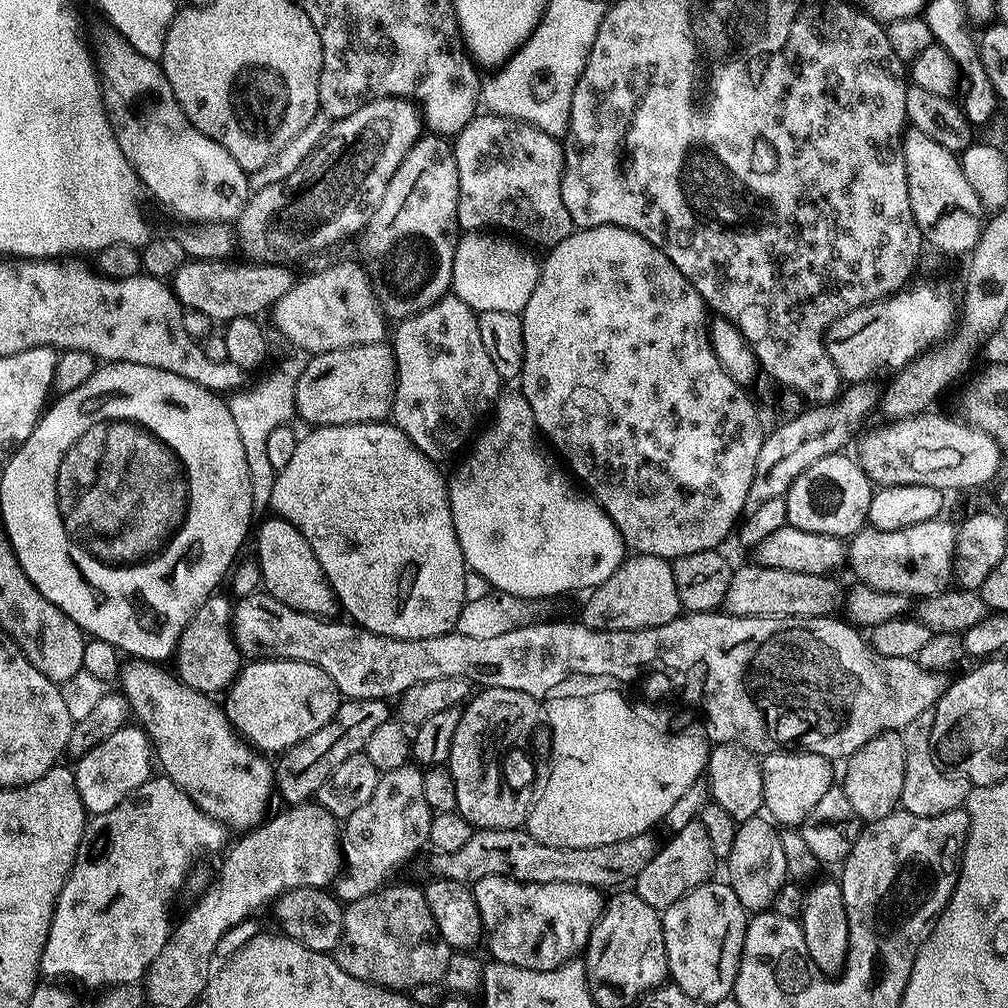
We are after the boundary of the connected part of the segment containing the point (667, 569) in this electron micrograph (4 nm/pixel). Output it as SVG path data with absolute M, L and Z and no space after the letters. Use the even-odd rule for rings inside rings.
M629 555L620 563L618 570L614 570L614 574L610 574L610 578L606 578L606 582L591 589L587 596L588 601L584 604L584 622L582 620L582 624L584 628L593 628L599 632L662 626L666 622L675 620L682 612L678 590L675 588L673 565L663 556Z

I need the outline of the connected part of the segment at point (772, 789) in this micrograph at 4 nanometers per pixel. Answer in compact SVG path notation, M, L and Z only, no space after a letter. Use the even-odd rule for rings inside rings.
M777 750L765 755L762 760L764 808L767 815L780 826L803 824L804 819L810 814L810 810L814 810L814 806L818 806L818 802L826 794L826 790L833 787L834 784L834 780L832 780L833 765L828 757L817 756L816 753L807 750L792 751L796 750Z

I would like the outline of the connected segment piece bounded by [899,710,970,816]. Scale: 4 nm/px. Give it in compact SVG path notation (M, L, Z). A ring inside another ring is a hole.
M935 711L923 712L918 714L918 718L914 718L914 722L910 722L902 729L906 766L899 807L910 814L933 816L934 814L946 814L955 808L964 808L970 791L967 780L959 775L949 774L936 759L932 742L935 717ZM947 774L952 776L947 776Z

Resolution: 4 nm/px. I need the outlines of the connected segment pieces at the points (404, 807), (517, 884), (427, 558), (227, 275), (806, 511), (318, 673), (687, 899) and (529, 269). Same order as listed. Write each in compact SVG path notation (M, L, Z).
M409 762L398 767L397 770L390 770L381 773L378 786L375 787L371 800L366 802L359 810L354 810L344 822L344 847L343 855L347 865L351 866L351 876L341 877L334 886L335 895L345 903L352 903L358 898L368 896L369 893L377 891L379 884L396 866L408 861L422 846L428 844L430 822L433 818L433 811L426 802L425 778L423 769L415 763Z
M487 876L471 885L471 889L487 929L486 944L488 940L491 959L498 964L522 966L526 970L554 970L575 961L587 949L592 931L606 907L605 897L600 897L603 896L601 889L574 882L528 884L509 876Z
M373 422L371 424L325 424L313 427L308 433L301 435L296 441L294 458L290 458L286 470L276 474L271 502L271 511L277 517L290 522L310 542L330 586L334 590L339 607L349 612L351 619L367 632L373 632L395 640L421 640L434 638L455 629L458 614L465 606L463 596L463 580L466 571L462 546L458 542L458 534L454 530L454 518L448 501L448 485L446 476L439 472L437 461L432 460L403 430L392 422Z
M189 259L171 277L170 287L176 294L177 300L185 309L193 308L212 320L227 322L234 318L250 316L259 317L259 312L267 313L282 299L285 294L290 294L298 281L297 274L286 264L259 264L251 266L246 264L238 268L220 268L219 263Z
M837 454L818 458L818 462L814 462L806 470L802 470L802 474L798 474L798 478L789 486L784 501L788 515L787 523L791 527L814 534L851 538L868 524L868 511L870 510L874 485L871 480L866 478L866 474L860 469L859 463L853 457L851 460L850 457L844 455Z
M297 660L245 663L224 698L222 707L233 727L264 754L283 754L314 734L314 730L322 730L342 703L340 691L326 670Z
M716 883L700 884L662 912L671 983L682 989L690 998L702 1001L705 1006L714 1006L722 998L733 995L736 987L736 971L740 965L740 955L744 945L744 932L748 928L749 921L742 902L738 902L738 894L734 894L731 884Z
M472 230L465 236L468 236L465 240L463 237L456 242L451 291L477 313L486 310L523 313L540 277L538 260L526 249L519 248L515 239L505 238L500 234L485 234L480 230Z

